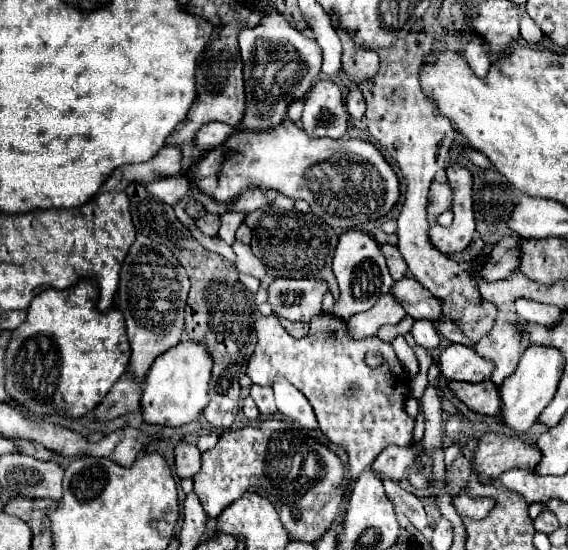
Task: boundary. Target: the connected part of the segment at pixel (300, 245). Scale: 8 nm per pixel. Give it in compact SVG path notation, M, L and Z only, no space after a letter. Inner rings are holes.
M265 206L251 212L245 224L253 230L251 250L265 264L267 274L273 278L325 278L335 292L337 280L331 270L331 256L335 252L335 230L313 214L301 214L297 210L281 210L277 206Z

